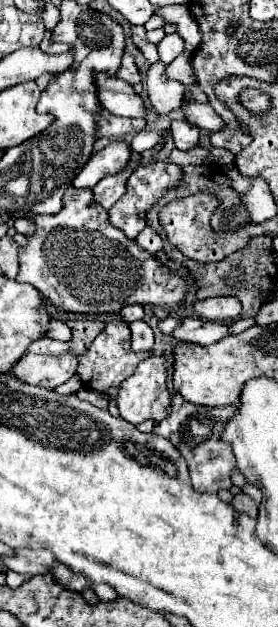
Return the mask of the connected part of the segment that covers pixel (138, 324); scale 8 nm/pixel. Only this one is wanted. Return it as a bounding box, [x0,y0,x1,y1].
[130,320,154,352]

